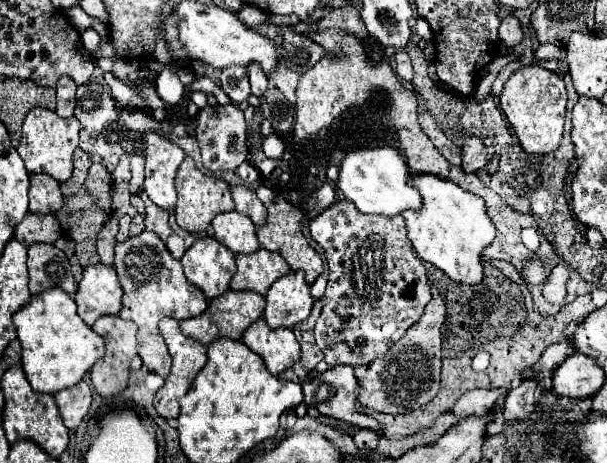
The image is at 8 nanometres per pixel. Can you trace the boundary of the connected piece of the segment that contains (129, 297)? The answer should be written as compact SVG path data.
M142 231L136 237L130 237L122 243L116 243L116 261L114 269L120 277L120 285L124 289L122 311L118 313L124 319L130 319L138 325L138 355L142 357L144 365L158 373L160 377L168 377L172 358L165 341L158 331L158 321L162 317L174 317L178 321L196 317L206 311L208 301L202 289L188 283L182 273L182 265L178 259L170 255L164 241L154 231Z

